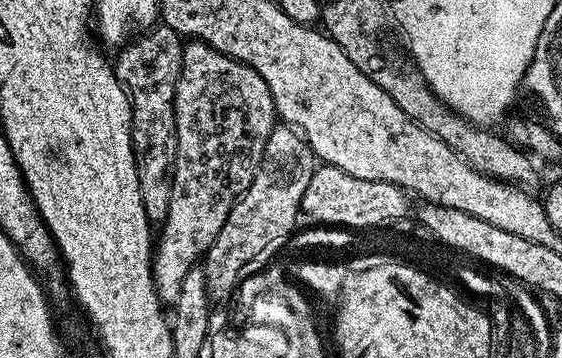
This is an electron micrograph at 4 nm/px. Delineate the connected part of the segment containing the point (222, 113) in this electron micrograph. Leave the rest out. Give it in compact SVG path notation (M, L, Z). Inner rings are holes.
M193 39L187 40L182 47L182 70L176 83L174 114L176 115L176 143L178 144L178 150L174 156L174 167L170 178L168 215L160 223L162 234L159 237L157 234L156 248L152 253L154 285L158 289L158 298L163 303L173 303L176 300L180 295L180 286L184 284L184 275L188 275L188 271L195 268L203 260L204 254L209 251L211 243L216 239L216 235L220 235L220 227L224 227L224 219L228 219L228 211L232 211L232 207L239 195L245 193L247 187L252 183L256 163L261 161L264 155L264 147L268 143L268 135L272 135L276 124L274 100L268 91L268 83L264 83L264 79L260 79L260 75L256 75L256 71L252 71L252 67L248 67L244 63L240 63L212 47L208 47L208 43Z

